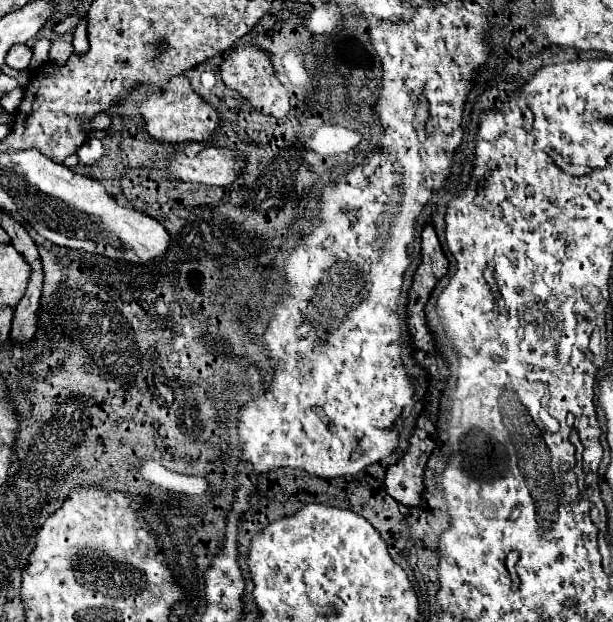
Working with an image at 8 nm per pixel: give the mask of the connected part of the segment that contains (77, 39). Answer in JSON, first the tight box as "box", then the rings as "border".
{"box":[73,17,89,53],"border":[[[81,17],[77,29],[75,29],[75,35],[73,35],[73,47],[75,47],[75,53],[83,53],[89,49],[89,43],[87,43],[87,19]]]}

